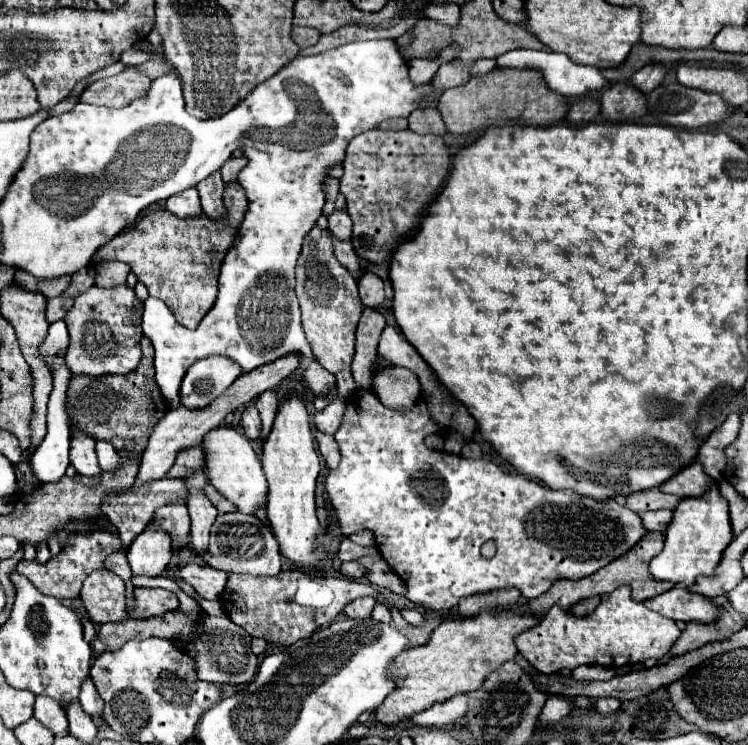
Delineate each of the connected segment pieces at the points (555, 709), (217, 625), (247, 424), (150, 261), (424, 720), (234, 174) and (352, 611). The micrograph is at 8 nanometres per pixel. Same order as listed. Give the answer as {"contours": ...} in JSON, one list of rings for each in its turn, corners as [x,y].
{"contours":[[[[552,696],[546,700],[544,704],[544,710],[540,714],[542,722],[544,724],[550,724],[550,722],[558,722],[560,718],[568,716],[572,710],[572,704],[566,700],[566,698],[558,698],[558,696]]],[[[202,616],[198,626],[198,638],[196,638],[196,670],[198,678],[206,682],[216,684],[244,684],[250,682],[258,670],[258,658],[250,650],[250,634],[244,632],[240,626],[236,626],[228,616],[216,618],[216,616]]],[[[254,406],[246,408],[244,414],[242,414],[242,428],[244,428],[244,434],[250,438],[250,440],[258,440],[262,436],[262,422],[260,422],[260,414]]],[[[232,184],[224,188],[224,204],[228,210],[228,220],[218,222],[208,216],[180,220],[164,208],[146,214],[136,226],[124,230],[114,236],[106,246],[98,248],[92,262],[124,262],[136,274],[138,282],[148,288],[148,294],[164,300],[168,308],[174,312],[176,320],[194,330],[208,310],[216,302],[218,294],[218,270],[228,248],[234,242],[234,228],[242,224],[244,212],[248,210],[248,198],[240,184]]],[[[456,694],[454,698],[442,702],[442,704],[434,704],[428,710],[416,712],[410,716],[410,722],[416,726],[448,726],[448,724],[456,724],[462,722],[466,718],[468,712],[468,694]]],[[[240,156],[240,158],[230,158],[222,168],[220,168],[220,174],[222,174],[222,180],[224,184],[232,184],[232,182],[238,182],[238,174],[240,170],[248,164],[248,158],[246,156]]],[[[358,598],[356,602],[350,602],[346,608],[344,608],[344,614],[348,618],[370,618],[372,614],[372,608],[374,608],[376,602],[372,602],[372,598]]]]}

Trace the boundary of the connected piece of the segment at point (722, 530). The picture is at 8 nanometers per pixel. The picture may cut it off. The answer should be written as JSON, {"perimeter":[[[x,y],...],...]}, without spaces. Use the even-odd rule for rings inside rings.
{"perimeter":[[[716,486],[704,494],[704,498],[682,498],[674,508],[672,526],[666,530],[664,550],[652,558],[650,570],[656,580],[672,582],[678,588],[692,588],[698,576],[712,576],[724,548],[732,542],[732,524],[728,516],[728,504],[720,498]]]}

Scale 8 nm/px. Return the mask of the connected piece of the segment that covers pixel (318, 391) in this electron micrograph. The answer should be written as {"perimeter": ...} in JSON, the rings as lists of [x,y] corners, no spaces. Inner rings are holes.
{"perimeter":[[[310,362],[302,378],[314,396],[328,396],[330,390],[336,386],[336,378],[328,370],[324,370],[318,362]]]}

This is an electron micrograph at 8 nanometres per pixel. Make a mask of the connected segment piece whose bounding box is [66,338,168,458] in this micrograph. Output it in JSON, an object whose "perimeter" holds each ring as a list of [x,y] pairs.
{"perimeter":[[[142,338],[142,360],[134,372],[128,374],[106,374],[106,376],[78,376],[72,374],[68,384],[66,410],[74,430],[92,436],[94,440],[110,442],[120,454],[138,458],[144,452],[148,434],[152,426],[168,412],[164,398],[154,380],[154,362],[152,362],[152,344],[148,338]]]}

